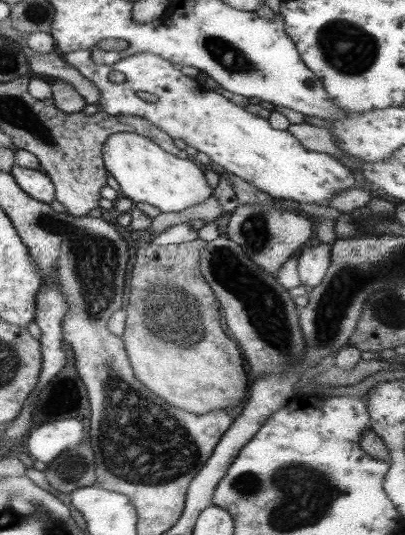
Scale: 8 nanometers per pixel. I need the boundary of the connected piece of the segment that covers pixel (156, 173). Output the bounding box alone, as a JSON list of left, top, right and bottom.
[101,133,212,213]

